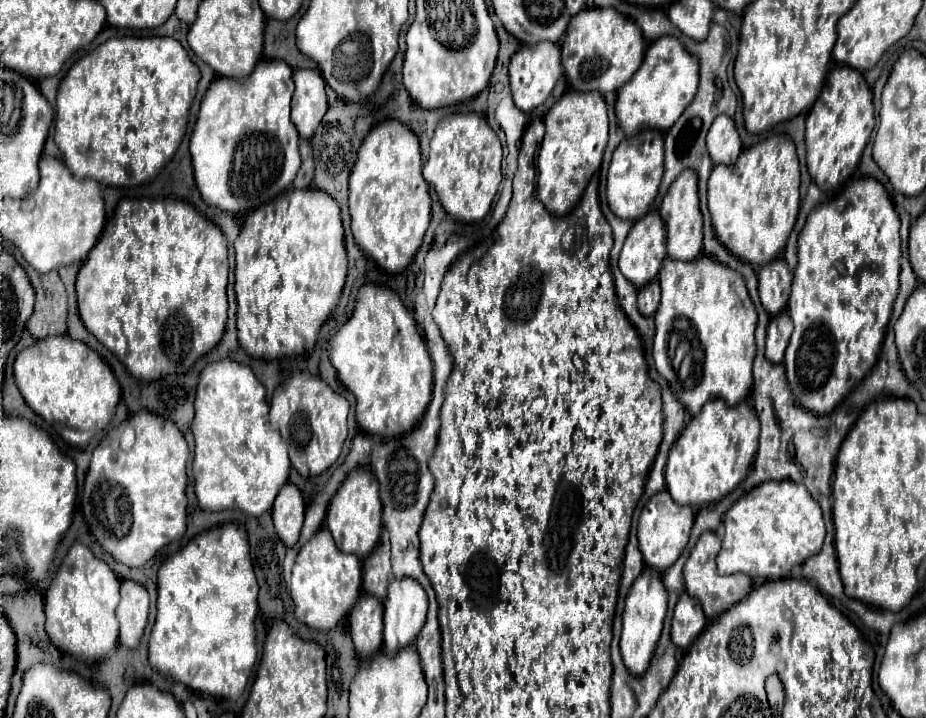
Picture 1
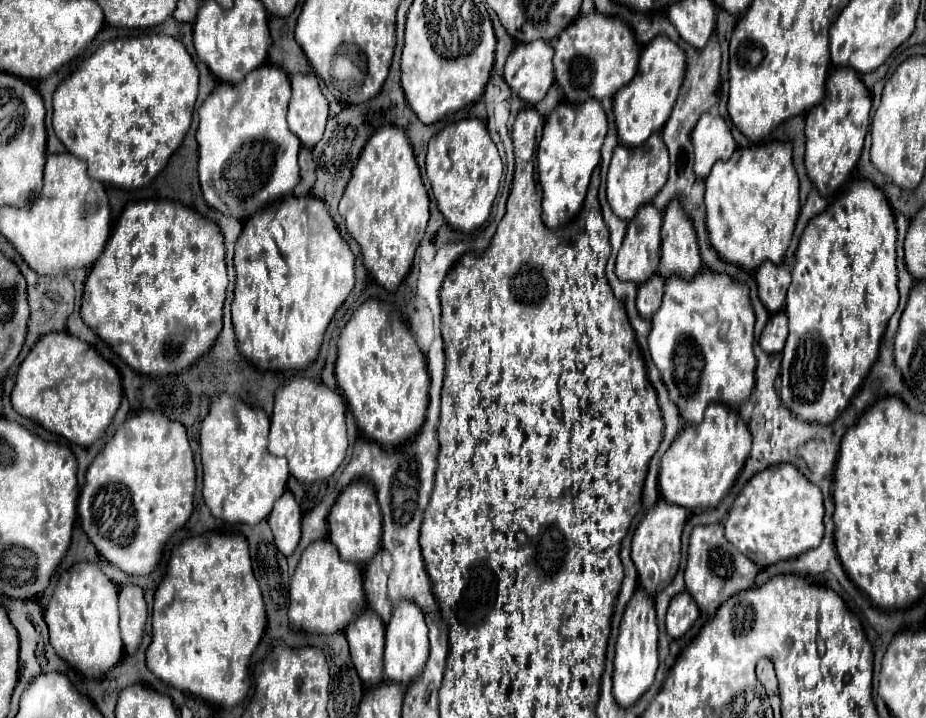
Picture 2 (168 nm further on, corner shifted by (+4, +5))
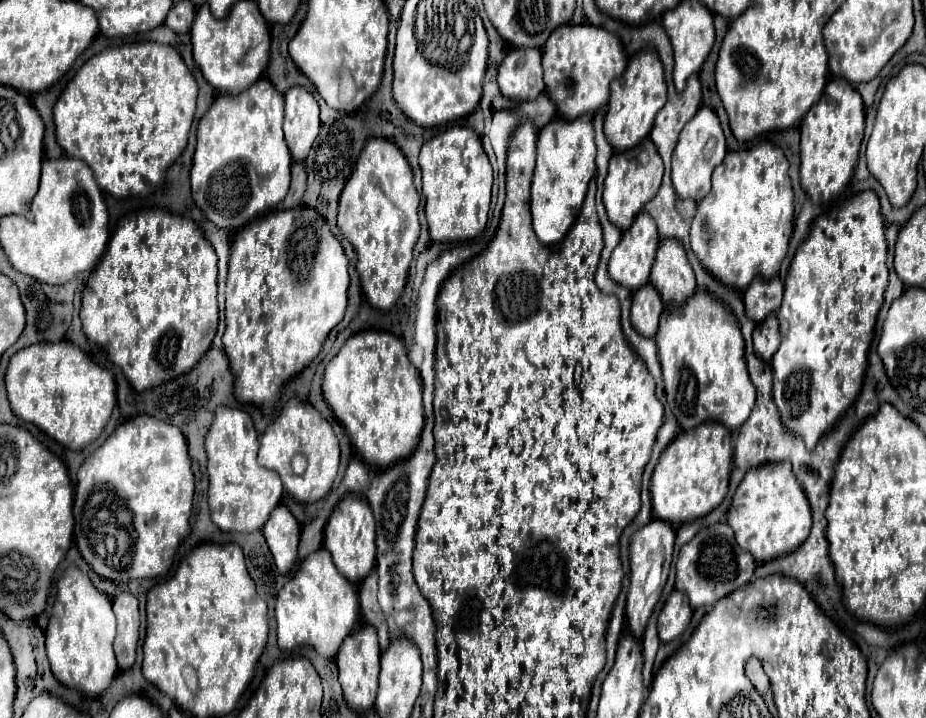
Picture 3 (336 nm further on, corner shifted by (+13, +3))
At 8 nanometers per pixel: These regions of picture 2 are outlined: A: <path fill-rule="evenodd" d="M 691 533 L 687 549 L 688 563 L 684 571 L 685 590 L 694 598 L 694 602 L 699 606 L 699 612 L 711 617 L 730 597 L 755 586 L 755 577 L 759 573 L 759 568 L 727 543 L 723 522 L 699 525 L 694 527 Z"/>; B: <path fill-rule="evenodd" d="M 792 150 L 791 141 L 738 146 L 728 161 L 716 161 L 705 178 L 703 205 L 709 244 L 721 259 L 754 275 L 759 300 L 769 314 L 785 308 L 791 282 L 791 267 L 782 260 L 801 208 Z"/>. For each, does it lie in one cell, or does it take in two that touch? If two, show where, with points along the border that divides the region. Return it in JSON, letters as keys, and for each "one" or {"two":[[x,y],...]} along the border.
{"A":"one","B":{"two":[[782,264],[765,262],[753,274]]}}

